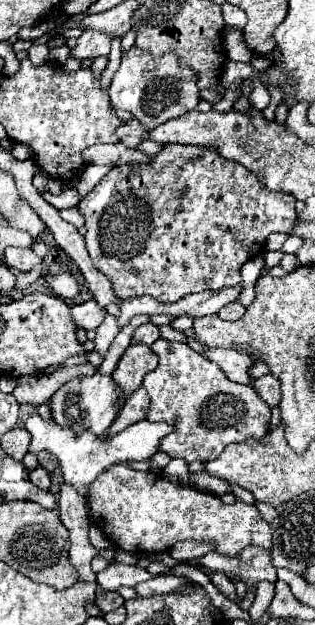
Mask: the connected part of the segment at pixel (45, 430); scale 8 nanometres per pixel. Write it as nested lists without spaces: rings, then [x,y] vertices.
[[[35,412],[35,414],[27,416],[25,430],[29,430],[33,436],[33,440],[29,444],[29,452],[31,454],[39,454],[41,450],[51,452],[61,464],[65,482],[73,484],[75,490],[81,490],[85,496],[85,486],[89,486],[89,482],[93,482],[93,478],[97,474],[101,474],[103,470],[107,470],[109,466],[113,466],[117,462],[143,462],[143,460],[149,460],[153,454],[157,454],[161,438],[171,434],[173,426],[141,420],[141,422],[127,426],[125,430],[121,430],[117,434],[105,432],[99,436],[99,434],[93,434],[91,430],[83,430],[83,434],[75,436],[75,432],[71,428],[61,428],[57,422],[45,420]]]

